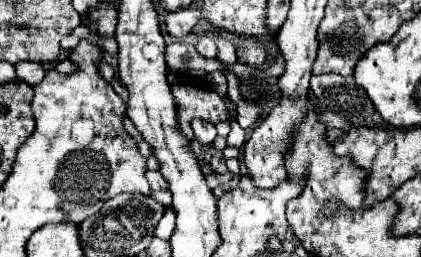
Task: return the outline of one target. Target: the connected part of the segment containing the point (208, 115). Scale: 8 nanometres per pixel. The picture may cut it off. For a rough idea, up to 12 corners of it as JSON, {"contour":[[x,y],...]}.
{"contour":[[180,86],[172,94],[178,126],[194,140],[192,118],[228,120],[224,98],[208,86]]}

